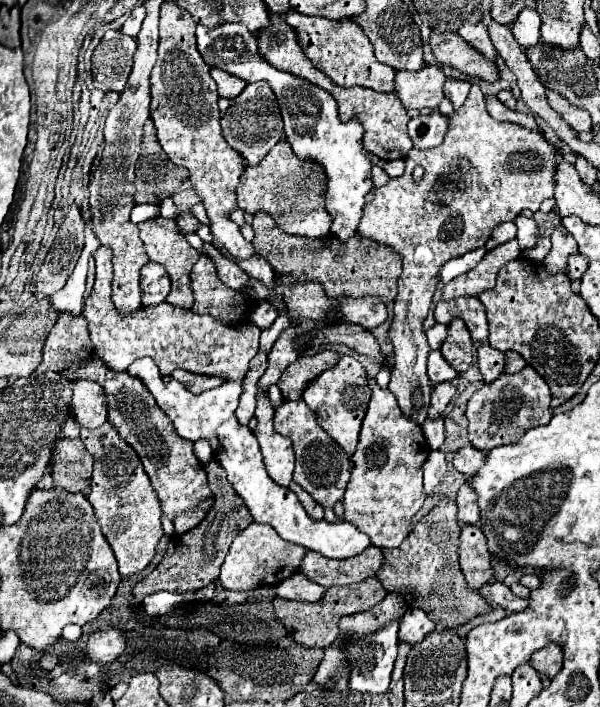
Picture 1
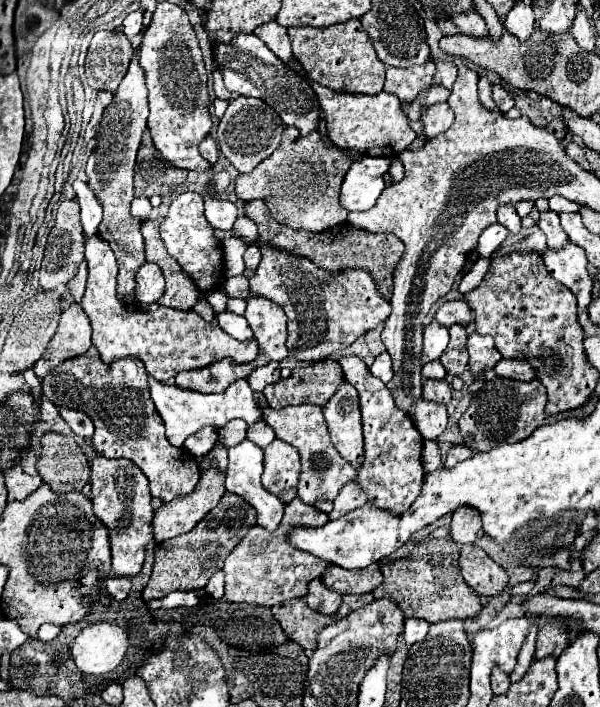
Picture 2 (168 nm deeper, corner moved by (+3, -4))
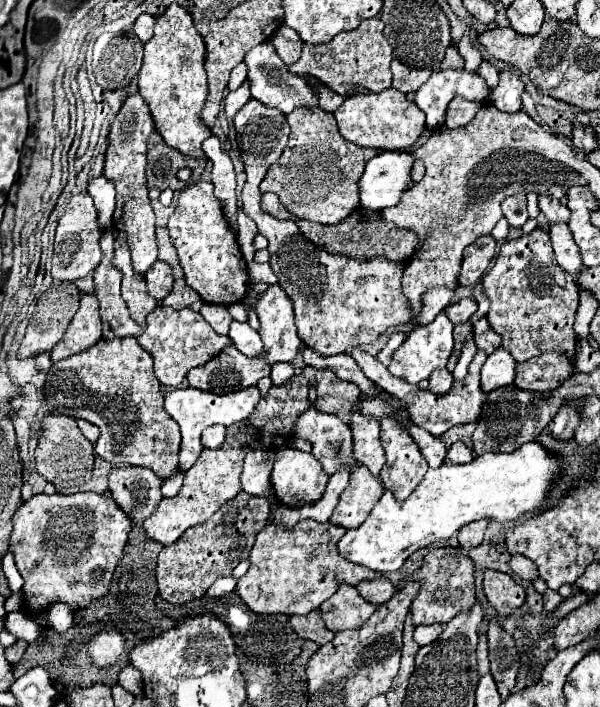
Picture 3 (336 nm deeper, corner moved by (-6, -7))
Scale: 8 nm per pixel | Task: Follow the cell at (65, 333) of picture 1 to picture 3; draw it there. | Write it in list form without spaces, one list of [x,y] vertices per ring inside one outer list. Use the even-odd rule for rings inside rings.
[[[92,293],[82,295],[80,309],[70,321],[60,343],[50,351],[50,359],[52,363],[58,363],[68,355],[76,355],[80,351],[86,351],[88,347],[94,347],[100,339],[102,339],[102,329],[98,315],[98,299]]]

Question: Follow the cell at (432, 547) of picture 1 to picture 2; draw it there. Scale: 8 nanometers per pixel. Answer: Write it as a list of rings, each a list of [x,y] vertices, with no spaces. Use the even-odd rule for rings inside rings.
[[[437,528],[421,540],[409,558],[381,566],[383,584],[373,592],[375,598],[393,598],[405,618],[421,618],[431,624],[451,618],[473,618],[481,610],[479,596],[465,584],[459,566],[459,546],[451,540],[449,530]]]

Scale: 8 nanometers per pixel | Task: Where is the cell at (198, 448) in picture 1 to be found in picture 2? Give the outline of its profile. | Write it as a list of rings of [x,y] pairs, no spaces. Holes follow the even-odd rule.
[[[205,426],[205,428],[197,430],[191,438],[187,438],[183,446],[185,446],[193,456],[201,458],[201,456],[205,456],[205,454],[215,446],[215,442],[217,442],[217,428]]]

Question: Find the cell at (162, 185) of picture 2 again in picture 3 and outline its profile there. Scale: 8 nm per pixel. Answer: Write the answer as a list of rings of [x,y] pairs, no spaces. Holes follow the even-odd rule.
[[[154,131],[148,139],[148,167],[146,167],[146,179],[148,179],[148,189],[172,189],[172,191],[182,191],[186,187],[190,187],[194,183],[194,179],[190,181],[180,181],[176,177],[176,173],[184,167],[192,169],[192,177],[196,177],[196,181],[200,181],[200,175],[204,171],[206,161],[202,159],[192,159],[186,157],[178,151],[172,151],[172,147],[168,147],[162,137]]]

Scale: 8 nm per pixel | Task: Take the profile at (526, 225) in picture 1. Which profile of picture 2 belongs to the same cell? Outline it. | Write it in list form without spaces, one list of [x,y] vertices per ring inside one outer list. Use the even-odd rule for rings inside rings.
[[[503,204],[503,206],[499,206],[497,216],[499,216],[497,222],[503,224],[505,228],[509,228],[509,232],[517,234],[517,232],[521,230],[521,218],[519,218],[519,214],[515,212],[515,206],[513,206],[513,204]]]

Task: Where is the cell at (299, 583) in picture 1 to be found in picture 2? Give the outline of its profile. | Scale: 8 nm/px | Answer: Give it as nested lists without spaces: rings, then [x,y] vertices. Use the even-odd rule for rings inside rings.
[[[313,580],[309,584],[309,594],[305,596],[307,604],[311,610],[315,612],[321,612],[321,614],[327,614],[327,616],[335,616],[341,602],[343,602],[343,596],[329,590],[323,580]]]

